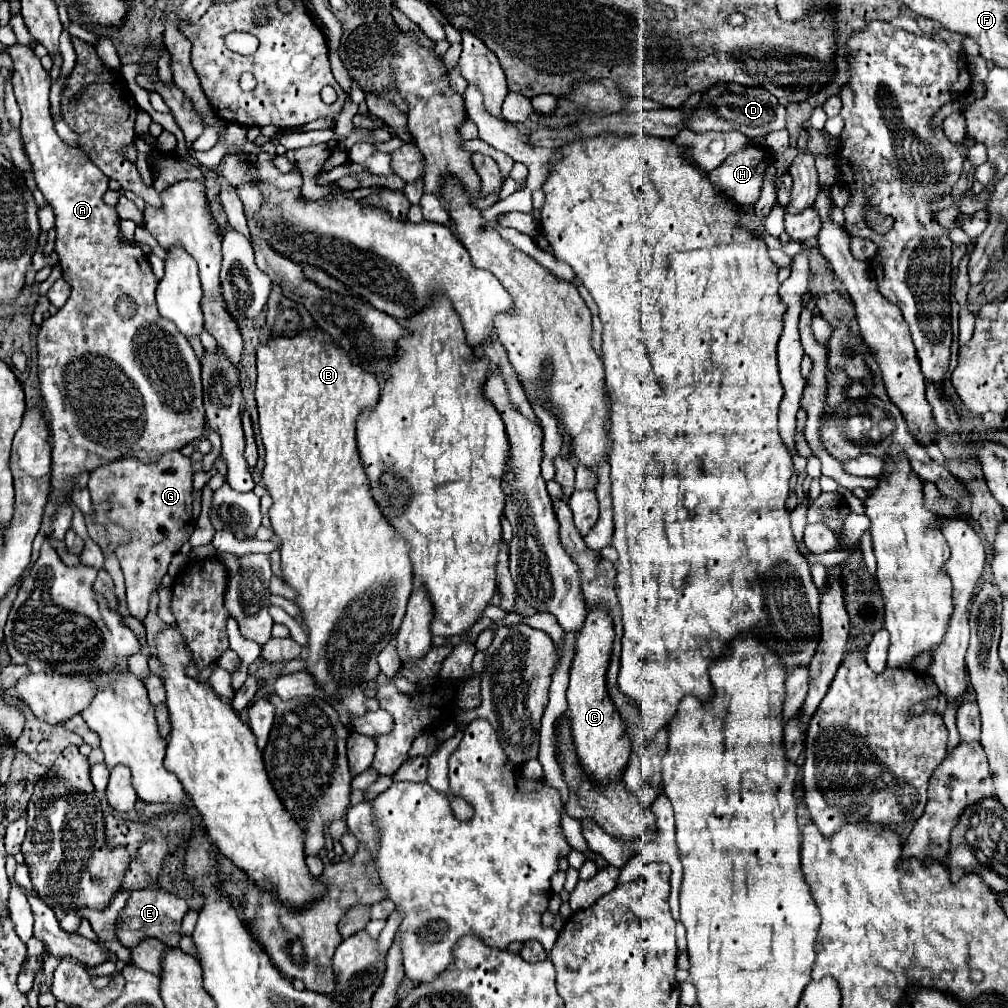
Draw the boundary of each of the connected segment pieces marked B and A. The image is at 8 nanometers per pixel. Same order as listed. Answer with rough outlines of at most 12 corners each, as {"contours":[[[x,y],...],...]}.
{"contours":[[[321,328],[257,346],[263,482],[307,670],[367,712],[413,590]],[[7,46],[21,136],[71,286],[39,328],[53,478],[205,432],[201,364],[157,314],[109,178],[55,132]]]}

